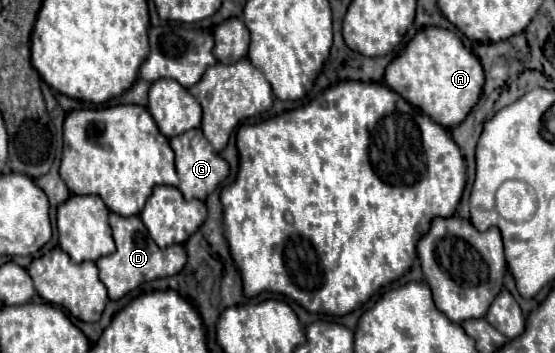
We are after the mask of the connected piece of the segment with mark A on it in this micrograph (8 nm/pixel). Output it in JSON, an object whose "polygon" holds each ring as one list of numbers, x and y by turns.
{"polygon":[[426,26,408,42,404,52,388,64,384,84,422,108,434,122,440,122,444,128,454,128,478,102,484,86,484,70,480,60,454,32]]}

